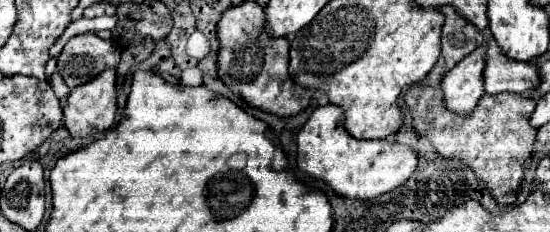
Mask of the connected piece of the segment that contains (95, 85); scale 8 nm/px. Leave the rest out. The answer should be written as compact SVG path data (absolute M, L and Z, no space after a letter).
M106 69L102 75L94 77L90 83L70 91L64 107L64 125L72 137L88 137L108 131L116 119L116 69Z

